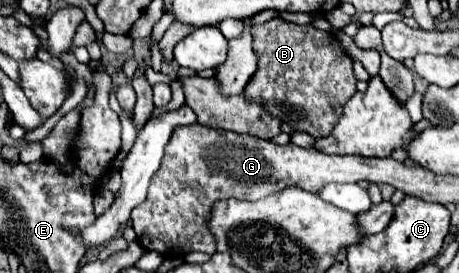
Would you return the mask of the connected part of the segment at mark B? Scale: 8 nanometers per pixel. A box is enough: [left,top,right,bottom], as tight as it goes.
[245,18,357,138]

